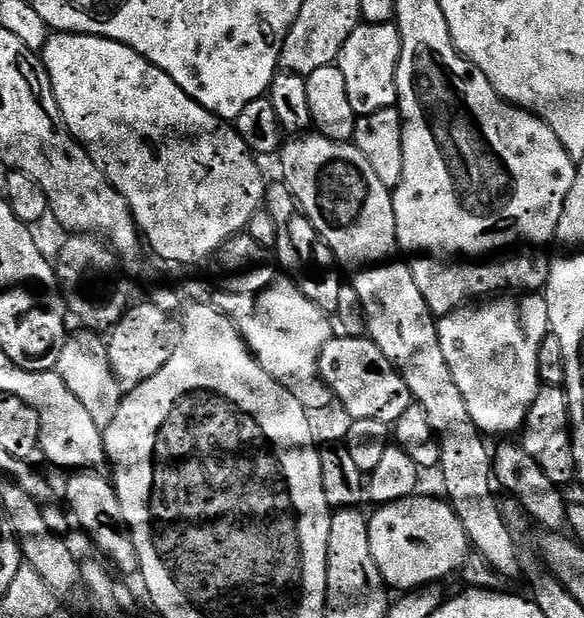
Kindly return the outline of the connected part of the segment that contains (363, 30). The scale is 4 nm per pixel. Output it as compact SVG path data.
M363 22L358 25L340 50L336 61L340 74L344 74L344 86L348 89L348 102L352 102L355 117L367 116L376 110L392 108L398 102L398 63L402 49L402 34L398 31L397 23L370 24Z

